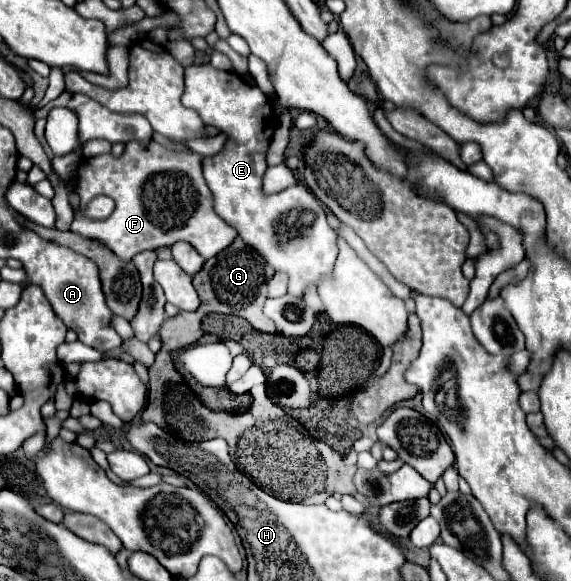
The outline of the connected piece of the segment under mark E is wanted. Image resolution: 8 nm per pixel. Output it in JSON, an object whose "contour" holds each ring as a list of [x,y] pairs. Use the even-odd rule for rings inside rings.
{"contour":[[[194,63],[186,67],[184,77],[186,77],[186,91],[182,95],[182,103],[194,109],[206,125],[214,125],[228,135],[228,141],[220,153],[202,159],[202,173],[214,197],[214,211],[230,227],[238,231],[238,235],[242,237],[242,241],[246,241],[246,245],[258,249],[258,253],[262,253],[262,259],[276,273],[286,273],[288,293],[302,299],[308,285],[316,285],[318,281],[330,277],[338,255],[338,245],[336,245],[338,235],[326,221],[324,205],[304,185],[297,184],[274,195],[266,195],[262,189],[262,177],[266,171],[266,149],[270,145],[278,121],[271,99],[268,99],[256,85],[252,87],[240,81],[236,73],[218,71],[210,63],[202,63],[202,65]]]}

